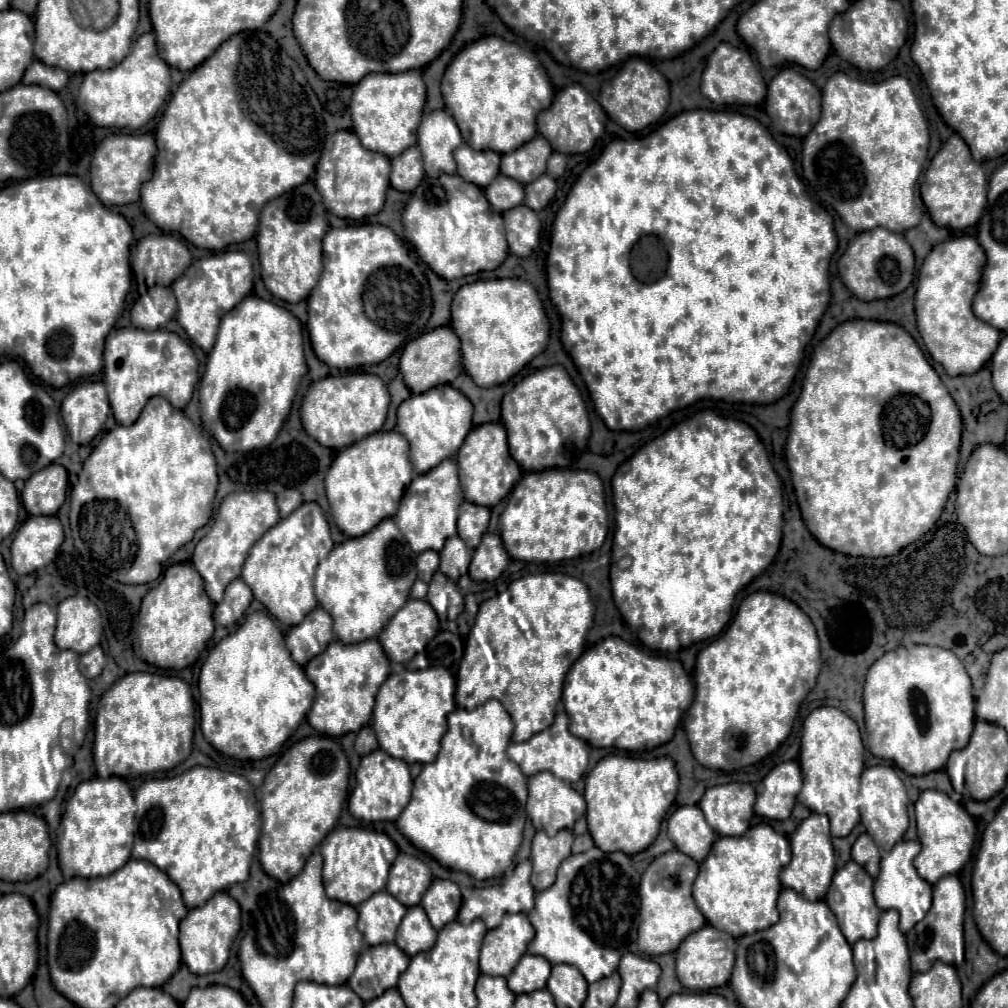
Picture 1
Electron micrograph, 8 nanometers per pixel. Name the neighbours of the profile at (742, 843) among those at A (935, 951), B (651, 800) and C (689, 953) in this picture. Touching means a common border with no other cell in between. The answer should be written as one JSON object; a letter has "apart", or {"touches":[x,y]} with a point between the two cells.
{"A":"apart","B":"apart","C":{"touches":[722,930]}}

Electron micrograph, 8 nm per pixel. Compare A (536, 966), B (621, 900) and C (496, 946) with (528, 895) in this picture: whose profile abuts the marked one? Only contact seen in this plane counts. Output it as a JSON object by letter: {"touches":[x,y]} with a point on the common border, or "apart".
{"A":"apart","B":{"touches":[533,904]},"C":{"touches":[503,918]}}

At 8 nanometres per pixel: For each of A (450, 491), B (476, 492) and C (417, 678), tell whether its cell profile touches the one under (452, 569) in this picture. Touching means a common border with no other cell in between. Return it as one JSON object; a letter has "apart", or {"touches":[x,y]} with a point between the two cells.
{"A":{"touches":[446,541]},"B":"apart","C":"apart"}

